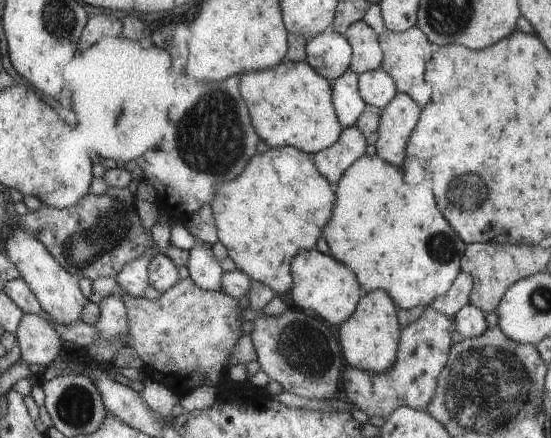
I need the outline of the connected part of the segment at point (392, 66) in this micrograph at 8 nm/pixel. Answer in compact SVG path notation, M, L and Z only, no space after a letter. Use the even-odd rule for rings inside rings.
M417 24L409 28L407 31L395 33L391 30L386 30L379 34L379 44L382 46L386 55L382 69L389 73L398 86L399 93L406 93L413 97L421 106L428 104L430 100L430 86L426 84L425 72L428 62L431 60L434 46L430 44L426 33Z

